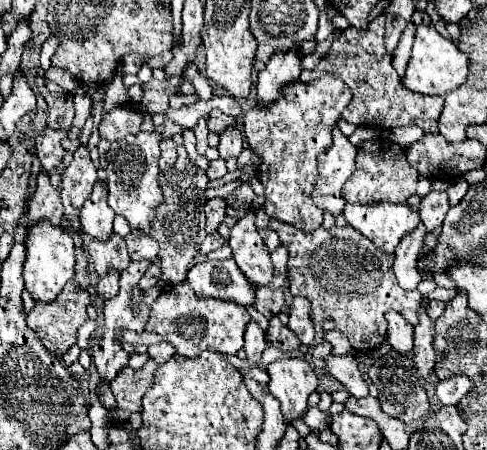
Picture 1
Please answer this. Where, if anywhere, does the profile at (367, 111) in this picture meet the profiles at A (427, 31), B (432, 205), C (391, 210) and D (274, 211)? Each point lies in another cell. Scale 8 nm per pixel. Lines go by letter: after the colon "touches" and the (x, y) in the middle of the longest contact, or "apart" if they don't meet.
A: touches (418, 92)
B: apart
C: apart
D: touches (342, 80)

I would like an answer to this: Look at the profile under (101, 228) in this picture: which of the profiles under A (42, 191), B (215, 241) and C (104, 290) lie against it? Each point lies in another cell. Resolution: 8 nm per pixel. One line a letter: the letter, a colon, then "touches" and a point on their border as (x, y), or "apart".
A: apart
B: apart
C: apart

